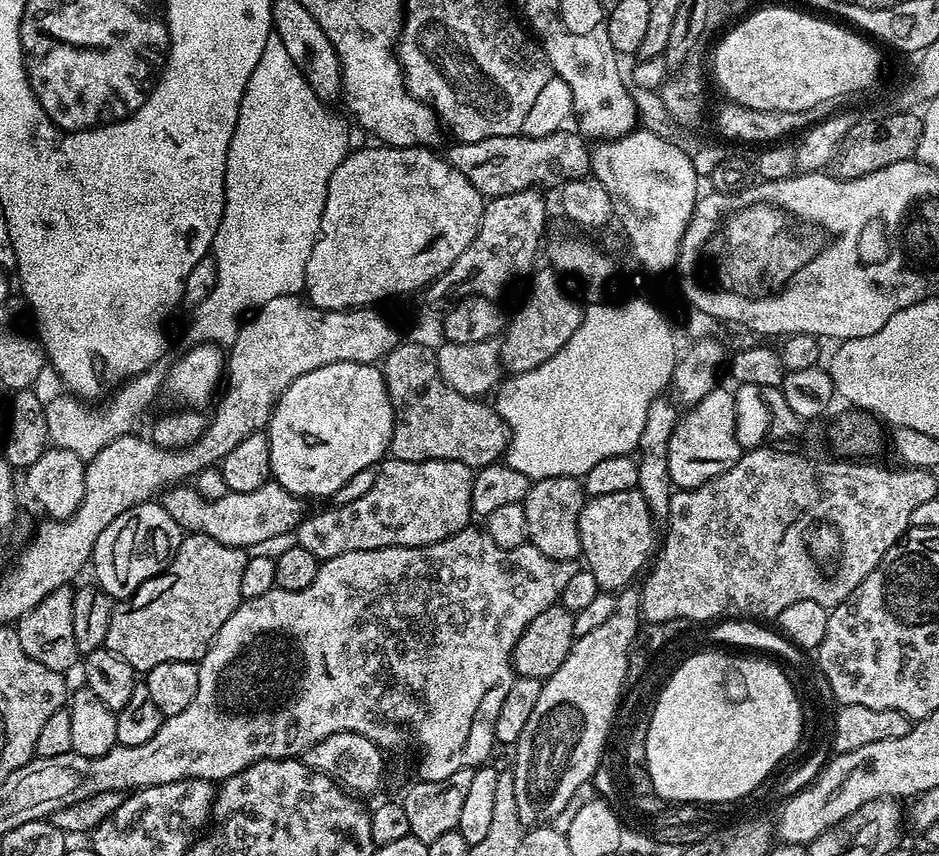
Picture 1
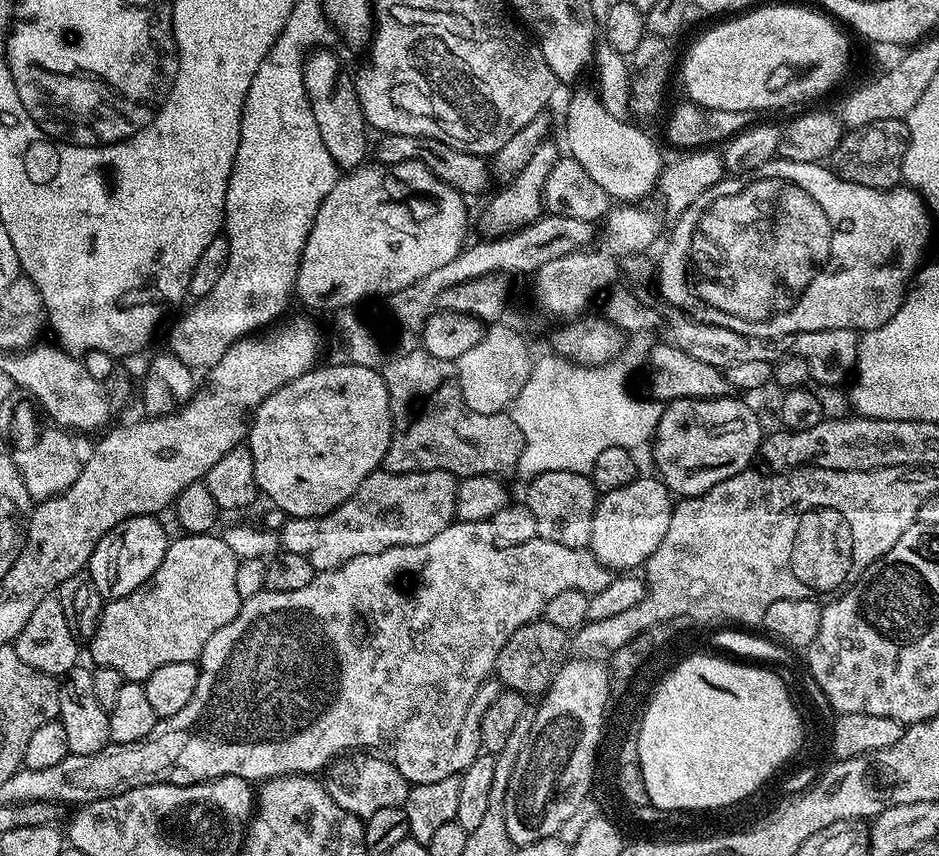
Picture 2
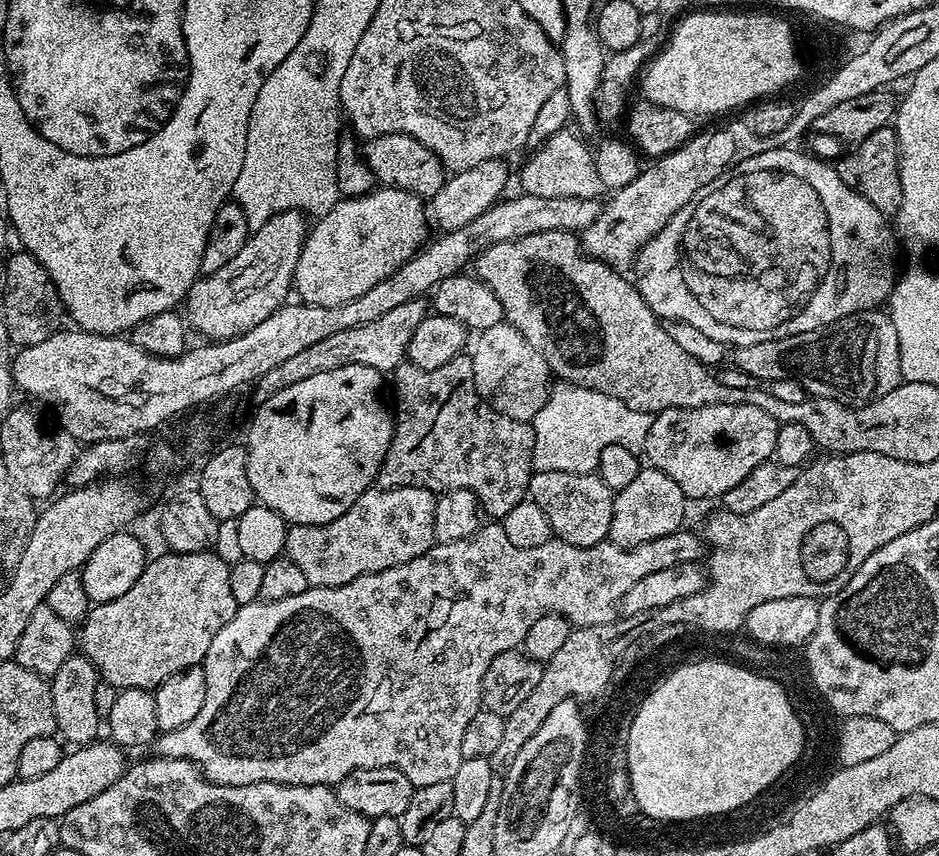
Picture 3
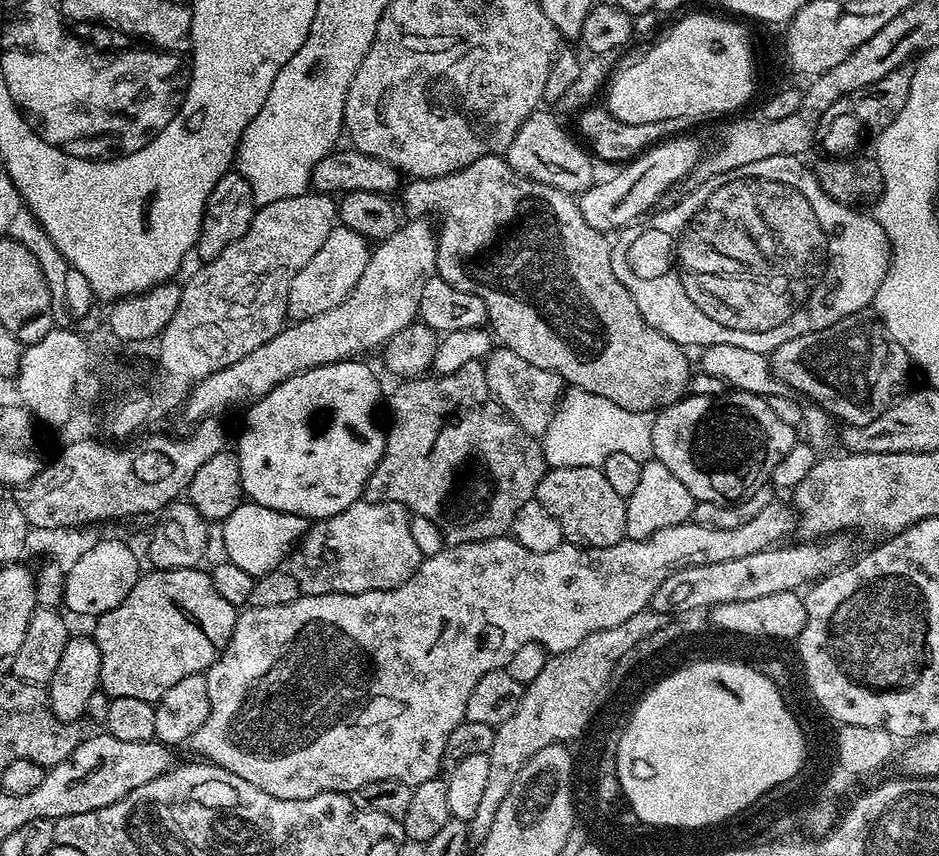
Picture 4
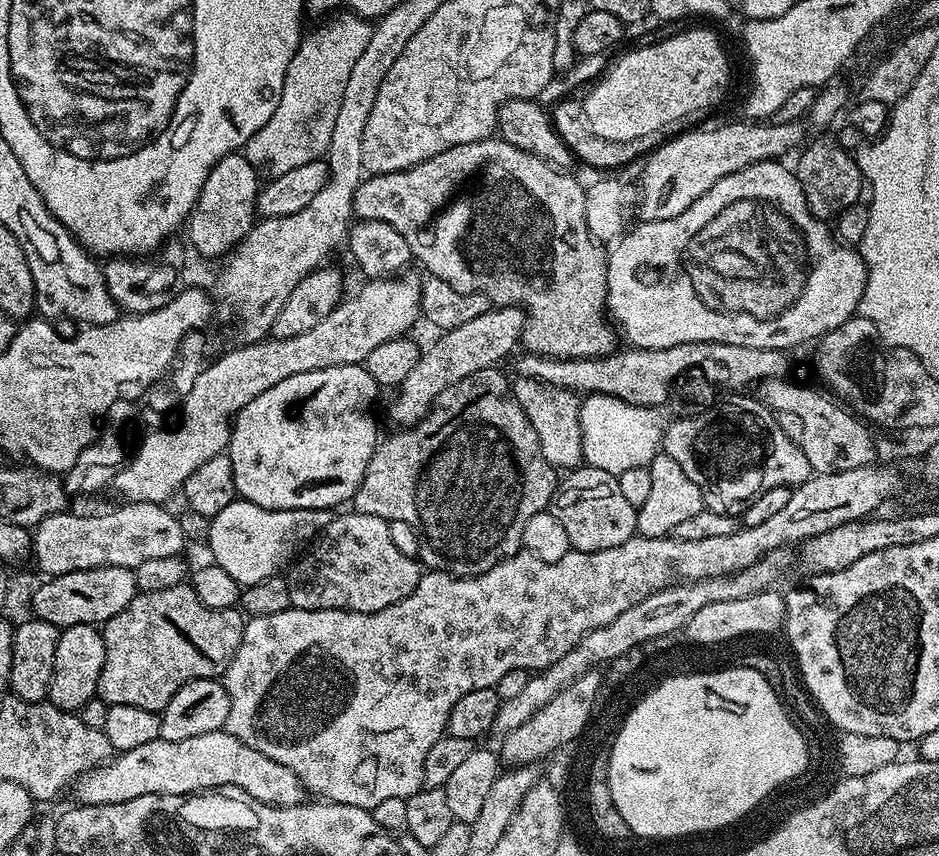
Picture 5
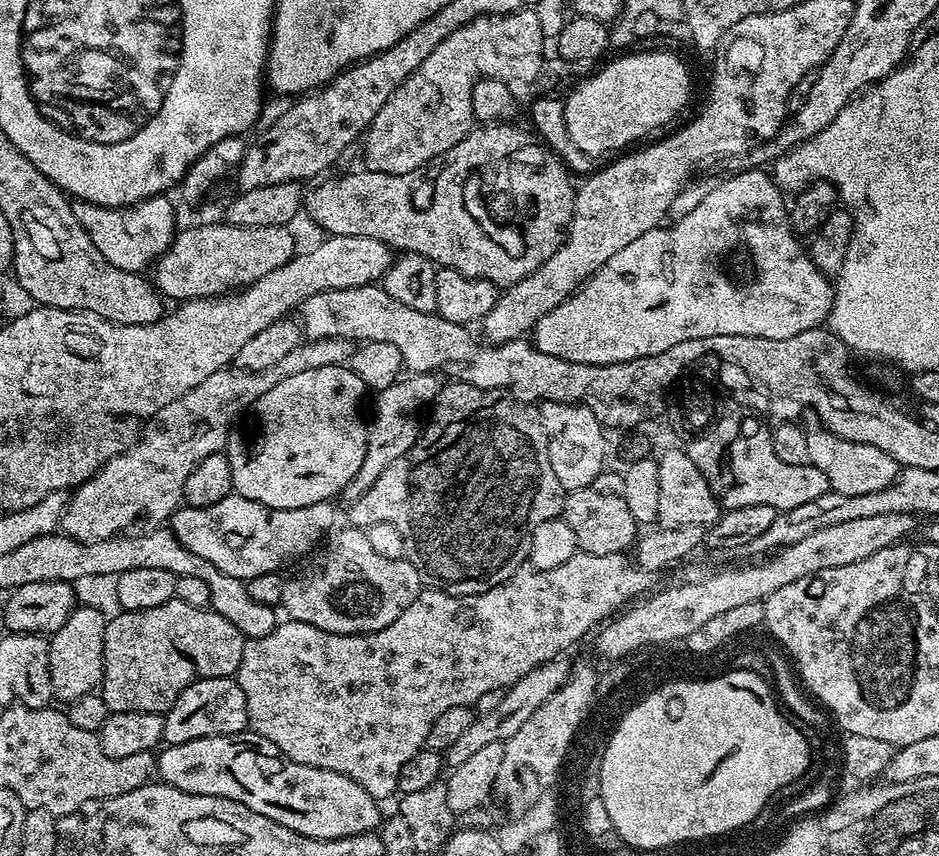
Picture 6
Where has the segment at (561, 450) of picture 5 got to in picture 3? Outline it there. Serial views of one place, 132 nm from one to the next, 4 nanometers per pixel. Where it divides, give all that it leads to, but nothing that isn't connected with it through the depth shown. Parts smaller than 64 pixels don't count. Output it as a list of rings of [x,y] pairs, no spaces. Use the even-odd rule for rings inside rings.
[[[510,323],[490,326],[475,337],[470,348],[472,365],[474,366],[474,386],[478,394],[487,404],[506,418],[535,421],[540,415],[542,406],[548,401],[550,391],[550,373],[546,366],[546,358],[518,334],[518,330]]]

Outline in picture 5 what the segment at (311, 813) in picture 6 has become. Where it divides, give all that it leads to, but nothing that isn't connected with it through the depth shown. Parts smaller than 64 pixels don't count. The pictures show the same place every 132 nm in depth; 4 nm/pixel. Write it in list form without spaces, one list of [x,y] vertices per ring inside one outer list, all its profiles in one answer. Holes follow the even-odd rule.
[[[227,730],[181,740],[159,739],[113,755],[98,767],[83,772],[70,792],[76,795],[75,803],[82,805],[130,802],[130,798],[142,798],[142,794],[191,796],[193,792],[232,789],[274,806],[294,806],[306,800],[306,790],[294,770],[274,762],[274,758],[266,758],[266,754],[258,754],[258,750],[238,742]]]

